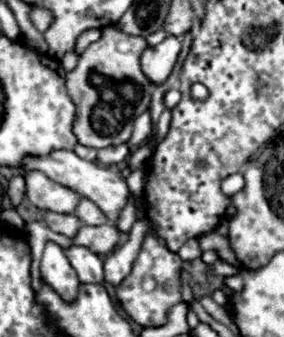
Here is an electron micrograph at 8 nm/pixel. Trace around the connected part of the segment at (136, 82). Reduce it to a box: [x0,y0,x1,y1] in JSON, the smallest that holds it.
[66,27,150,147]

